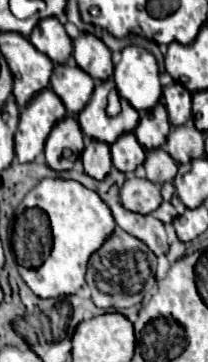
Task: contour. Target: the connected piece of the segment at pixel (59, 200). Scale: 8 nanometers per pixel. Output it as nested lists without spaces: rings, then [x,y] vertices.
[[[41,179],[19,205],[16,216],[25,209],[41,207],[51,221],[53,229],[53,247],[49,257],[37,269],[19,267],[21,277],[31,287],[31,291],[39,297],[59,297],[59,295],[73,295],[85,283],[85,269],[91,253],[95,253],[107,235],[115,229],[113,215],[105,201],[91,189],[83,187],[73,179]]]

